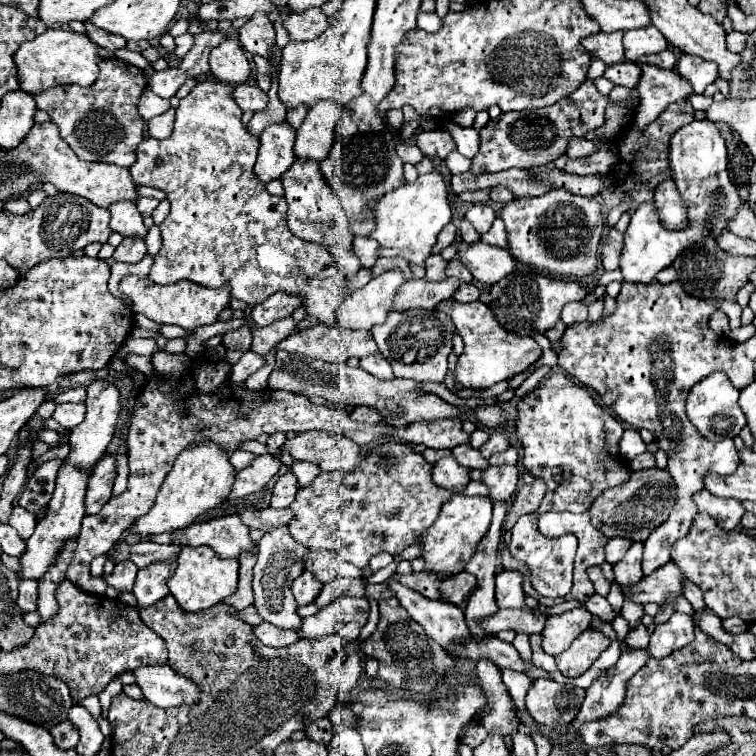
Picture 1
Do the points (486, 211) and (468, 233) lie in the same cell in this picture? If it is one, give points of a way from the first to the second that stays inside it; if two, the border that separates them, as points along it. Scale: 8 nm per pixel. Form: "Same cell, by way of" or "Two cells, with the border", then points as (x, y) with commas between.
Two cells, with the border (463, 216), (468, 221), (470, 221), (470, 223), (474, 226), (474, 229), (476, 229), (476, 231), (481, 235)

